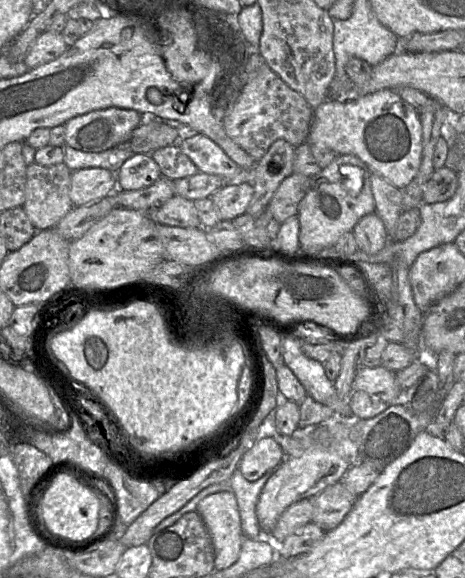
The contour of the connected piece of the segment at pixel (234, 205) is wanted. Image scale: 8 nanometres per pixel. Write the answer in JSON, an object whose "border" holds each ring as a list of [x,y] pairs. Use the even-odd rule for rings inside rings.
{"border":[[[249,183],[225,184],[210,197],[220,216],[220,220],[234,220],[246,213],[254,195],[254,187]]]}

